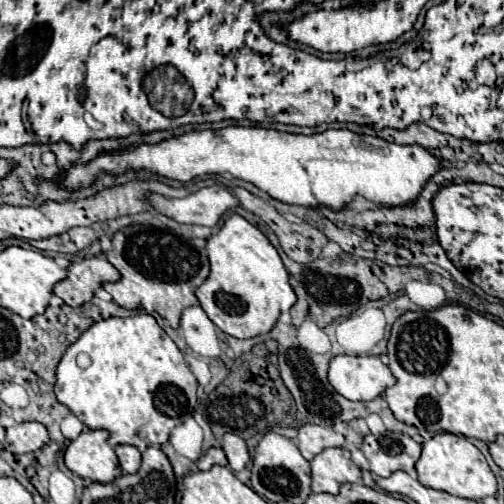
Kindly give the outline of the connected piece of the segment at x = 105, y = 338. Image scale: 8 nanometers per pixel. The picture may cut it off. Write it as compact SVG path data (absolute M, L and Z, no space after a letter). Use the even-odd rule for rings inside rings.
M138 313L130 317L108 317L100 323L94 323L84 331L76 343L72 343L62 355L56 369L54 393L56 399L68 407L88 429L106 429L110 433L108 443L116 445L164 445L170 437L170 431L188 417L196 407L198 381L192 375L190 367L184 361L184 355L176 343L166 335L166 331L156 323L148 313ZM86 353L92 363L86 369L76 365L76 355Z

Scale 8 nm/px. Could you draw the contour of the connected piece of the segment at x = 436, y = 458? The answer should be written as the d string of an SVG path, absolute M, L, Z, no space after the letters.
M438 433L432 439L424 441L422 455L416 463L416 471L418 471L418 481L422 485L474 501L480 501L488 495L496 495L498 489L496 477L484 455L466 437L458 437L452 433Z

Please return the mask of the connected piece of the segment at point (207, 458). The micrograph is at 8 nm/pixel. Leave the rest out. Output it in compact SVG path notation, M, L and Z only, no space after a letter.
M216 447L208 449L208 453L198 461L198 469L200 471L208 471L214 465L228 465L228 459L226 459L224 451L222 449L216 449Z

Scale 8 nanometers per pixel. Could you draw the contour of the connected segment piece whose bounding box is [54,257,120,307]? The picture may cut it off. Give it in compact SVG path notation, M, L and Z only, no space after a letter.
M90 257L74 261L68 277L56 283L54 293L70 307L80 307L94 297L94 291L106 281L118 281L118 269L106 257Z

